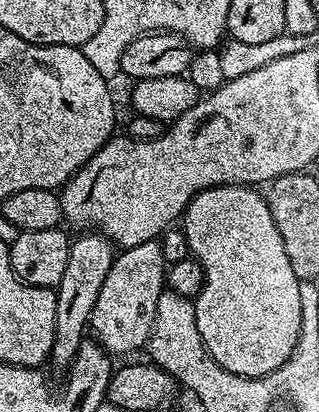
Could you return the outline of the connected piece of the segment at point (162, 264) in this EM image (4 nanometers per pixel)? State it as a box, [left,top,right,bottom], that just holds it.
[90,241,166,355]

